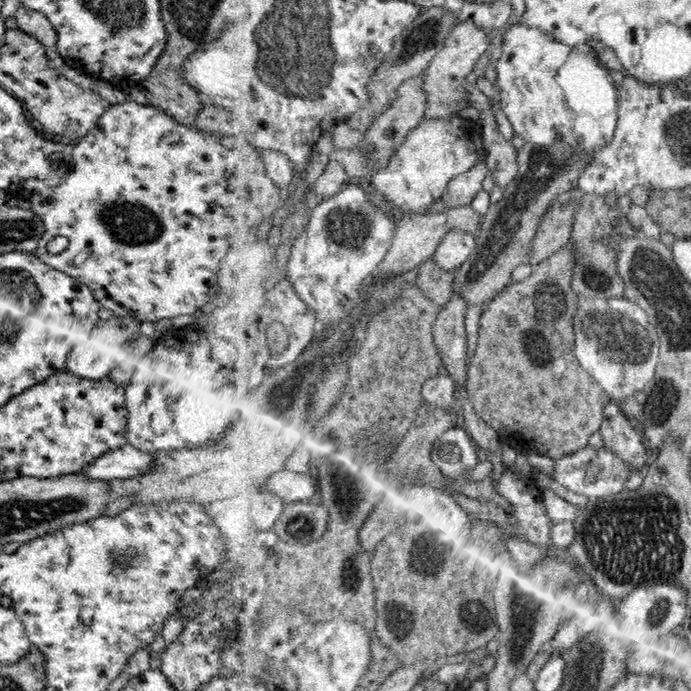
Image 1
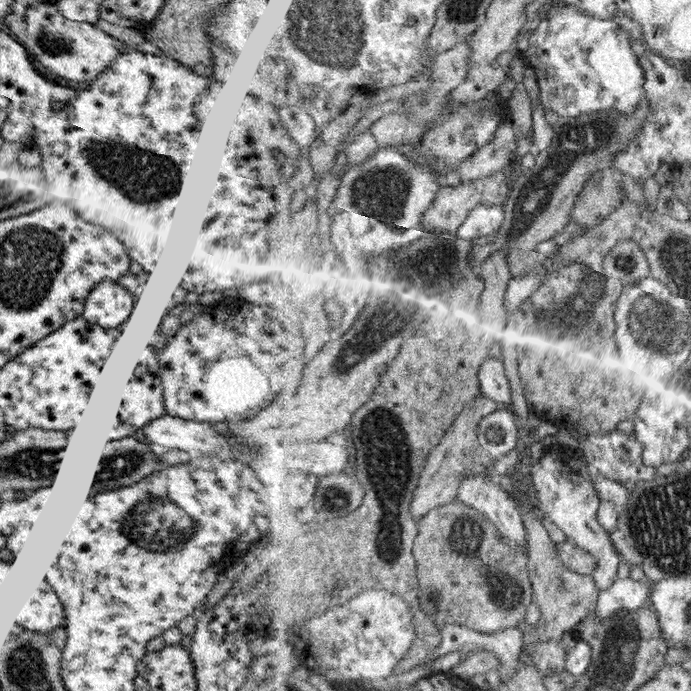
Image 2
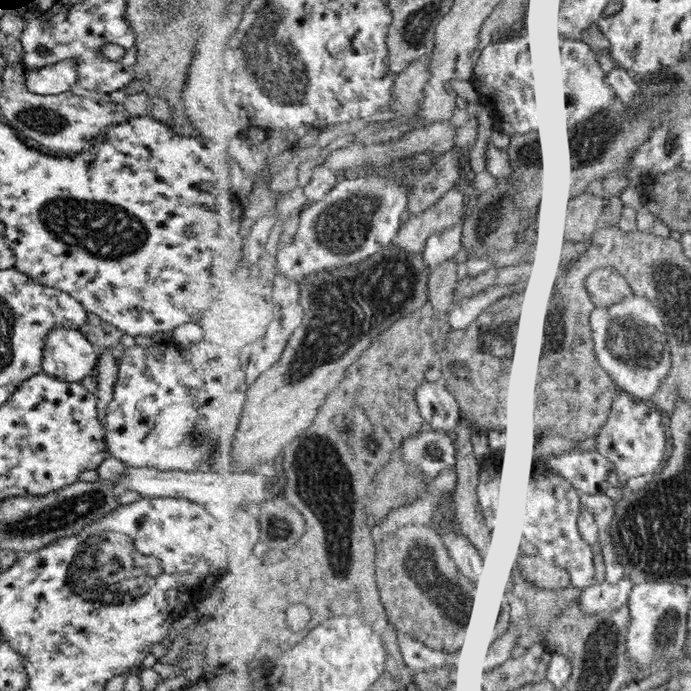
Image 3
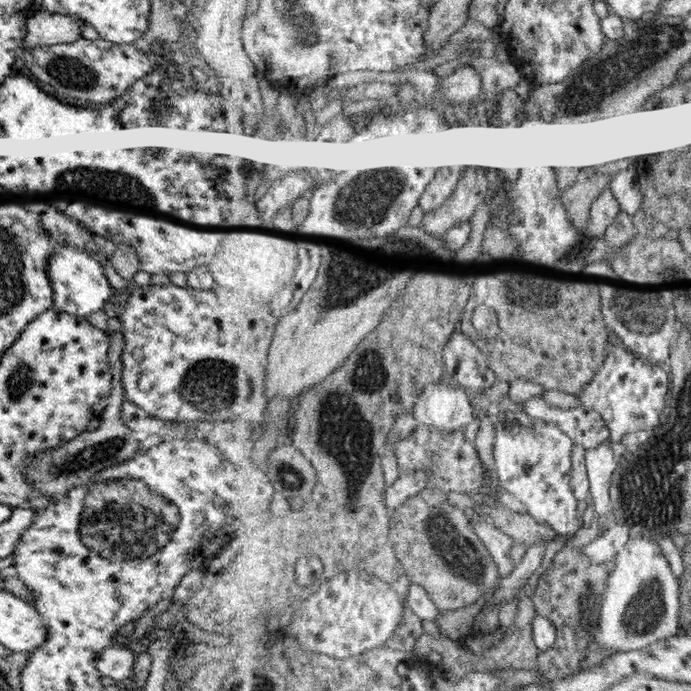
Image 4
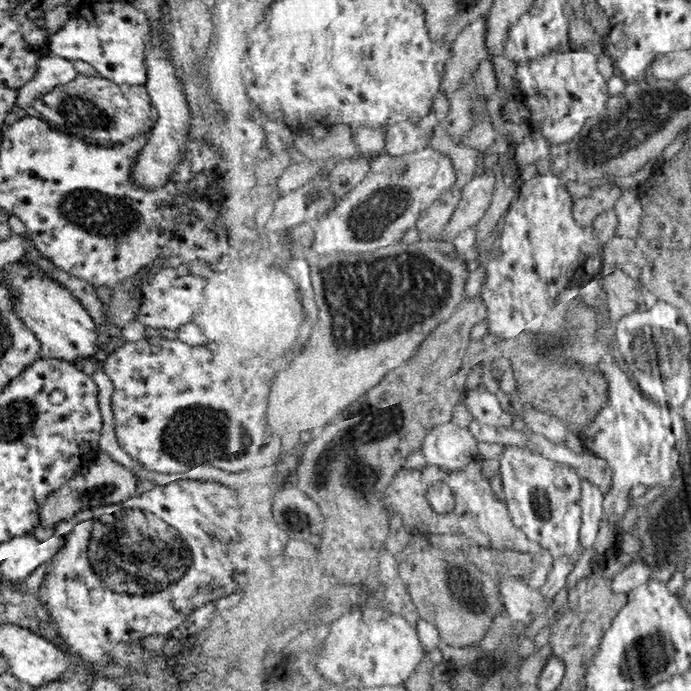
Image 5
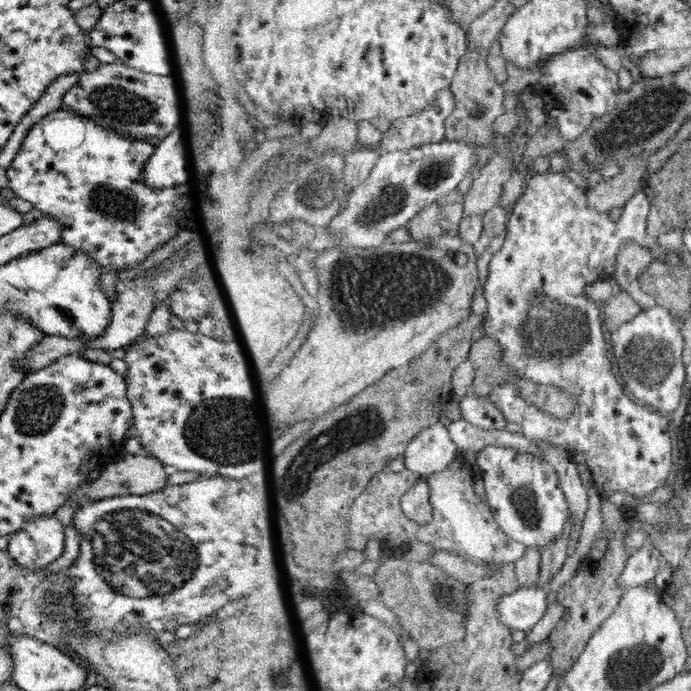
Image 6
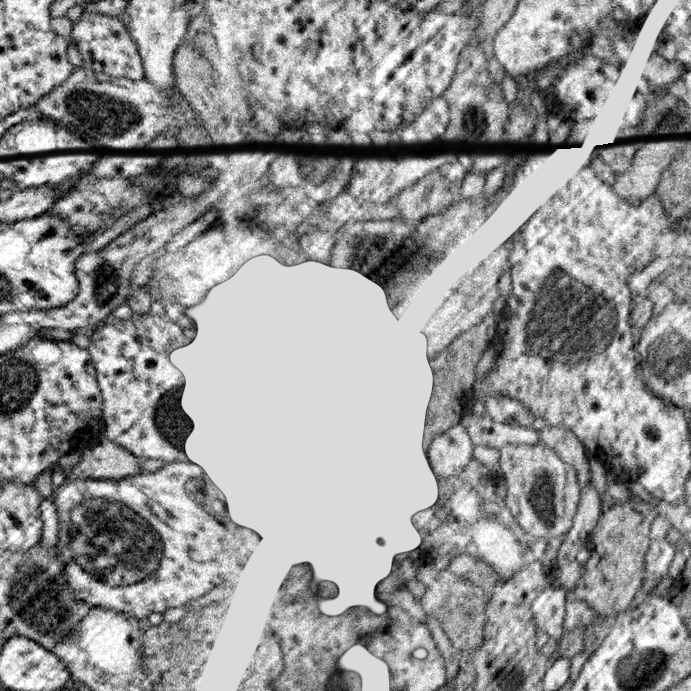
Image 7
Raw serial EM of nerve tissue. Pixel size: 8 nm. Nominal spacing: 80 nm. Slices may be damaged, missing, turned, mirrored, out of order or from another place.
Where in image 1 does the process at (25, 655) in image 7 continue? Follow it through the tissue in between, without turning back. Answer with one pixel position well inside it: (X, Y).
(1, 637)

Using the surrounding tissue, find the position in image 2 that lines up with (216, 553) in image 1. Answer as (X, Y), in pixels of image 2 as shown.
(251, 523)

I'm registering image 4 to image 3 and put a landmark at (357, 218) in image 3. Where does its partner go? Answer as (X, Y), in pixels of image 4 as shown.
(368, 201)

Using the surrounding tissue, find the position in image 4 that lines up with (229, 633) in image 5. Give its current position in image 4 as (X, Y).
(222, 599)

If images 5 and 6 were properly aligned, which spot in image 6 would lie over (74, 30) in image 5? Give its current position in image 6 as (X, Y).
(103, 22)

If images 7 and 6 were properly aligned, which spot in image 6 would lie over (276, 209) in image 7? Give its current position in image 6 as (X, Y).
(274, 236)

